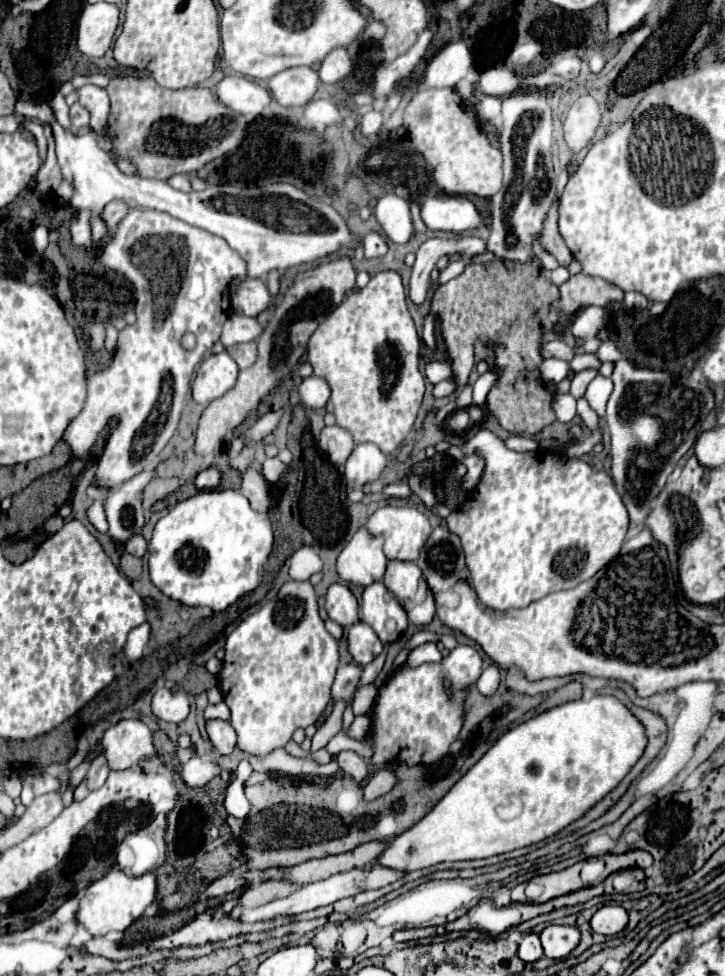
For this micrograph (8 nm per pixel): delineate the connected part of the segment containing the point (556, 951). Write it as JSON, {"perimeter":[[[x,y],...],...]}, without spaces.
{"perimeter":[[[548,926],[540,934],[544,956],[562,960],[580,944],[580,930],[576,926]]]}

